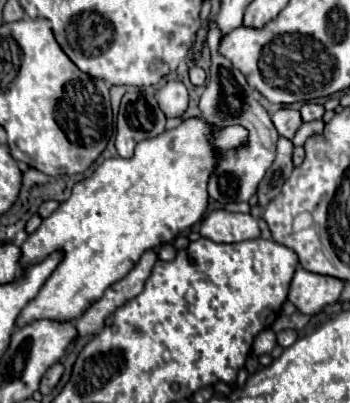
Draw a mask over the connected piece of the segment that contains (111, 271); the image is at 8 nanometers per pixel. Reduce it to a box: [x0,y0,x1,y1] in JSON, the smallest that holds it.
[18,118,248,326]

